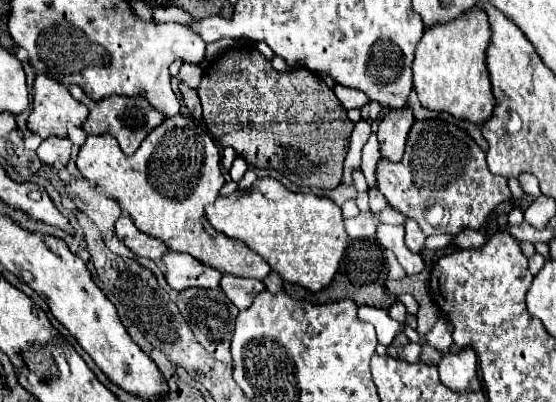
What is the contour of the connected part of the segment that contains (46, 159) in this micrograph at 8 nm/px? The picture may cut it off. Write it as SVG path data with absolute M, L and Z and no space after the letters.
M48 137L38 147L38 159L46 165L66 165L70 159L70 139L62 137Z

